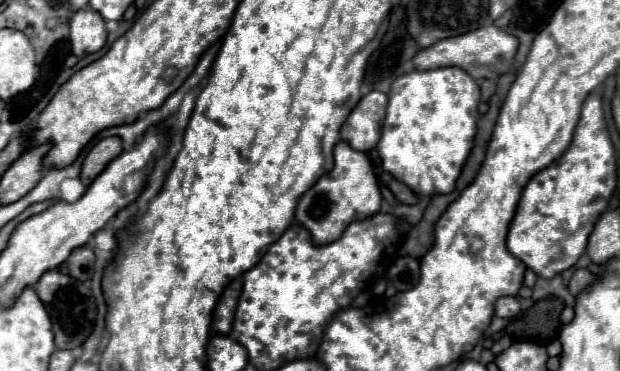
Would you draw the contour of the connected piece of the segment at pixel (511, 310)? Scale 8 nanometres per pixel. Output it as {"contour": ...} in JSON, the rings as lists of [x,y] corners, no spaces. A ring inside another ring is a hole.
{"contour":[[[500,297],[496,301],[496,315],[498,317],[510,319],[510,317],[516,317],[518,313],[520,313],[520,303],[516,297]]]}

